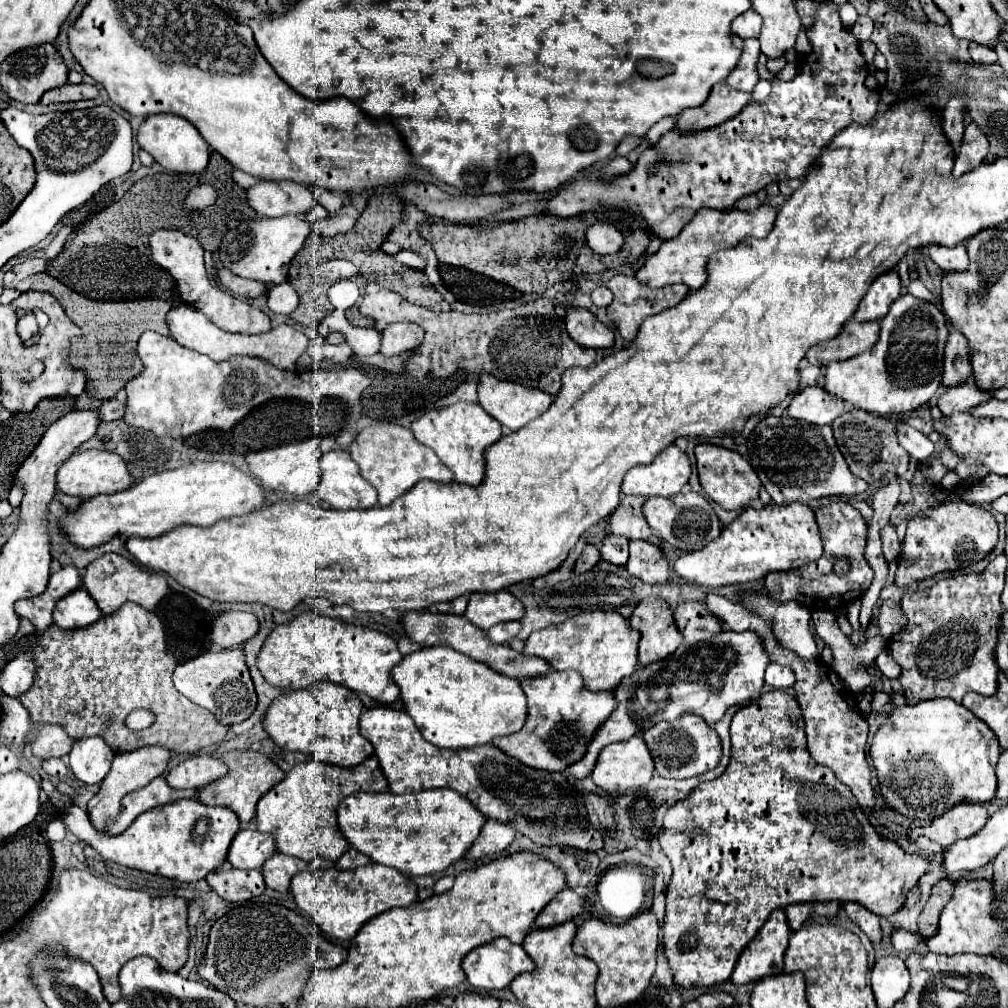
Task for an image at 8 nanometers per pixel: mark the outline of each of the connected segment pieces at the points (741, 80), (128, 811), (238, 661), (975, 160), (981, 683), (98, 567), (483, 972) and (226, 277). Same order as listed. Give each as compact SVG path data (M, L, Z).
M756 38L752 40L744 40L744 48L740 54L738 64L732 68L732 72L728 74L728 84L736 90L744 90L744 92L752 92L754 86L758 84L760 76L756 70L758 64L758 56L760 56L760 42Z
M154 778L148 786L126 794L126 798L122 800L122 810L120 810L118 818L112 820L112 822L108 822L108 826L104 828L104 832L108 836L118 836L142 812L152 810L152 808L162 806L162 804L168 804L168 802L176 802L180 798L194 798L194 796L196 796L196 790L174 790L174 788L170 788L166 784L164 778Z
M228 648L220 652L204 652L176 666L174 686L194 704L210 710L222 724L232 726L244 722L256 710L256 692L244 662L244 652L240 648Z
M980 132L976 136L966 136L962 146L960 146L960 152L956 154L954 158L954 170L952 174L954 176L962 176L964 172L970 172L974 170L976 166L980 166L984 162L984 158L988 156L988 138Z
M992 560L982 572L956 574L952 578L944 578L936 582L932 588L926 588L922 592L906 592L902 596L900 604L904 616L908 618L908 624L902 632L892 636L888 644L894 660L902 666L902 674L898 682L904 688L904 696L908 704L916 704L920 700L928 700L936 696L950 696L954 702L960 704L966 692L978 692L982 696L992 696L996 692L998 668L992 658L992 648L996 646L998 614L1002 610L1000 606L1002 590L994 590L990 588L990 584L1002 586L1002 576L1004 576L1004 566Z
M104 554L98 560L90 562L86 566L86 572L82 576L82 586L88 590L88 594L96 600L102 614L114 614L122 604L134 602L146 610L154 610L156 604L166 596L168 584L166 578L158 572L148 572L142 566L118 556L118 554Z
M496 938L466 954L462 960L462 970L474 988L502 990L518 974L532 972L534 962L522 946L516 946L506 938Z
M220 268L218 274L216 274L216 278L218 278L218 284L220 286L224 286L226 290L230 290L232 294L236 294L240 298L258 298L266 290L266 284L260 284L256 280L246 280L246 278L240 278L240 276L234 276L226 268Z

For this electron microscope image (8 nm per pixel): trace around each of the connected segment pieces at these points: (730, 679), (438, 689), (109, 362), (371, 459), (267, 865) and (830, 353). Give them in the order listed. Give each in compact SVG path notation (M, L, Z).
M724 630L710 638L708 642L700 642L694 646L682 644L672 656L666 660L640 666L636 674L624 678L620 686L614 690L618 698L618 708L612 716L600 726L596 736L592 738L586 756L572 764L564 776L572 780L586 778L600 750L606 744L622 742L640 734L640 730L654 726L660 720L676 720L682 714L698 714L702 716L708 726L716 724L728 708L732 706L746 706L762 694L764 688L764 670L770 664L770 658L764 650L764 638L752 632L730 632Z
M448 646L422 648L404 656L404 662L392 670L392 678L400 686L404 710L434 746L472 748L524 726L528 708L520 684Z
M46 272L34 274L22 282L16 284L16 290L44 290L58 298L60 306L64 308L66 316L82 330L82 336L70 340L70 366L78 368L86 374L86 394L96 400L110 400L114 394L136 374L142 372L142 362L136 354L138 338L154 330L158 334L168 334L166 326L166 314L168 310L158 310L158 302L144 302L142 300L124 300L120 302L120 310L108 310L104 302L84 298L70 288L66 288L62 282L52 278Z
M386 424L386 426L368 426L358 432L350 444L350 456L360 466L360 474L378 490L380 506L392 504L398 496L408 492L418 480L430 478L436 482L452 482L452 472L436 458L428 446L420 444L410 428Z
M276 852L270 860L264 862L262 876L264 876L264 882L268 888L278 890L278 892L288 892L292 876L306 868L308 868L308 862Z
M850 320L838 338L812 346L806 358L810 360L810 364L820 366L820 368L824 368L828 362L834 362L834 360L848 360L856 354L870 350L876 344L878 334L880 334L878 322L858 324Z

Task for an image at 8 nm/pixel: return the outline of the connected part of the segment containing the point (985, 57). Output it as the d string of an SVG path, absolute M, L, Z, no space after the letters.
M976 42L970 44L970 56L974 62L982 62L982 64L996 64L998 62L998 54L994 48L980 46Z

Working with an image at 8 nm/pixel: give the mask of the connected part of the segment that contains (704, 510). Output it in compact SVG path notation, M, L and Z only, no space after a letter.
M680 492L674 498L648 498L644 504L644 516L650 528L658 532L662 540L680 550L698 550L706 542L718 538L722 530L722 524L714 514L710 502L694 492Z

